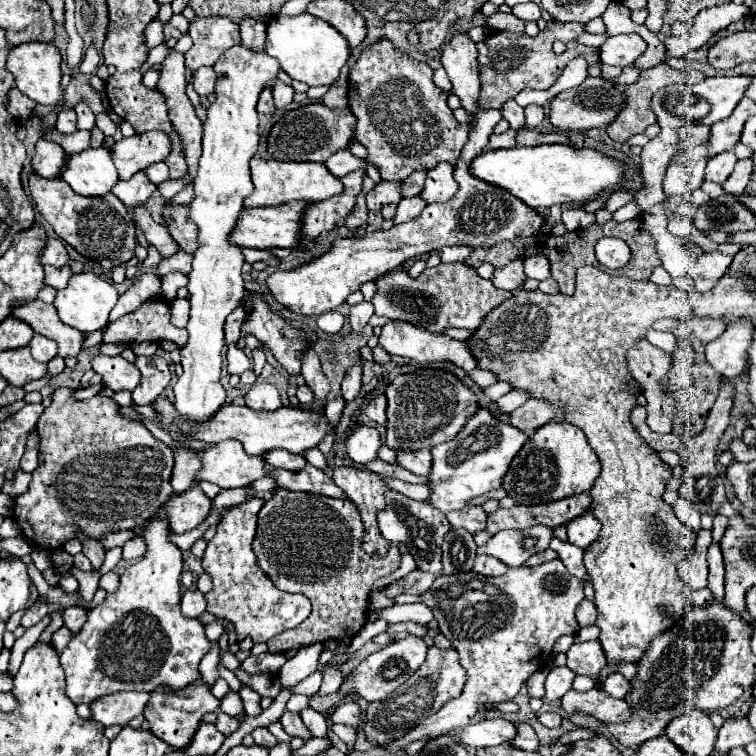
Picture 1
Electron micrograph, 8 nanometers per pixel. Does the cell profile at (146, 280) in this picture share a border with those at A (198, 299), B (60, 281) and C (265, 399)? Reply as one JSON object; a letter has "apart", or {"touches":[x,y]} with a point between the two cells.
{"A":"apart","B":"apart","C":"apart"}

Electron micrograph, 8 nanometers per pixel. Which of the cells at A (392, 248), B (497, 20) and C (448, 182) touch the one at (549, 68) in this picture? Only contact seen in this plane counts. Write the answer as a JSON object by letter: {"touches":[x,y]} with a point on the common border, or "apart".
{"A":{"touches":[480,82]},"B":{"touches":[507,30]},"C":"apart"}

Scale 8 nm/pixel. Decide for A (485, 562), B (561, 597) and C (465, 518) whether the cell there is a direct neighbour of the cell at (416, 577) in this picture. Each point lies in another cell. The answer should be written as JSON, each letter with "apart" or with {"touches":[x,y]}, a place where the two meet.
{"A":"apart","B":{"touches":[429,587]},"C":"apart"}

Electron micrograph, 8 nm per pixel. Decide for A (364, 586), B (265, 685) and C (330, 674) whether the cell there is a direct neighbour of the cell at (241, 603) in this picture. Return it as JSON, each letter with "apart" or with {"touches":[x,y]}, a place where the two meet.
{"A":{"touches":[274,583]},"B":"apart","C":"apart"}

